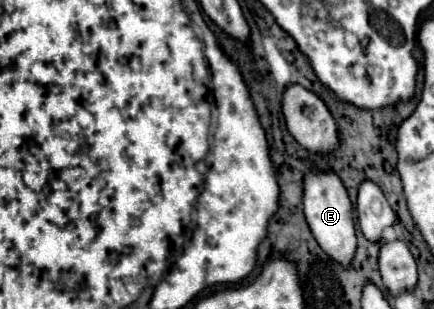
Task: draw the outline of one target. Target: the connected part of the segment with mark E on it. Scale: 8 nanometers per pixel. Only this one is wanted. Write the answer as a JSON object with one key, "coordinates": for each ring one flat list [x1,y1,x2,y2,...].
{"coordinates":[[316,169,316,171,310,171,308,175,304,175,304,215,306,215,310,231,316,237,318,245,334,261,348,265,356,251,352,203,350,203,344,183,340,183,340,177,332,169,328,169,328,171]]}

